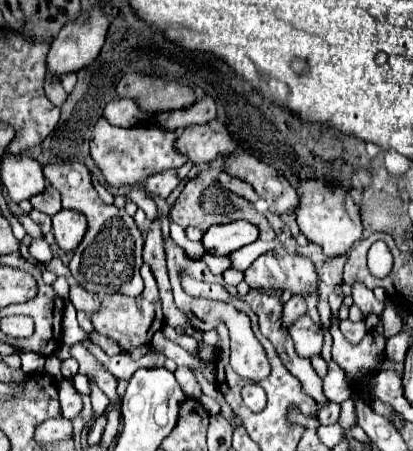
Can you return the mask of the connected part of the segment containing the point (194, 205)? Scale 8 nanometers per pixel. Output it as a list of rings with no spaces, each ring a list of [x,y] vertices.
[[[200,171],[200,175],[196,179],[190,179],[186,183],[186,187],[182,189],[180,197],[176,199],[176,203],[172,205],[170,209],[170,219],[174,223],[178,223],[180,227],[188,227],[188,225],[194,225],[202,231],[206,231],[210,225],[214,223],[232,223],[232,221],[238,221],[238,219],[244,219],[248,223],[254,223],[260,231],[260,237],[262,241],[274,241],[276,233],[274,229],[270,227],[270,223],[266,221],[266,217],[262,213],[258,213],[254,209],[254,205],[230,191],[224,191],[224,187],[220,187],[220,183],[210,175],[210,171]]]

